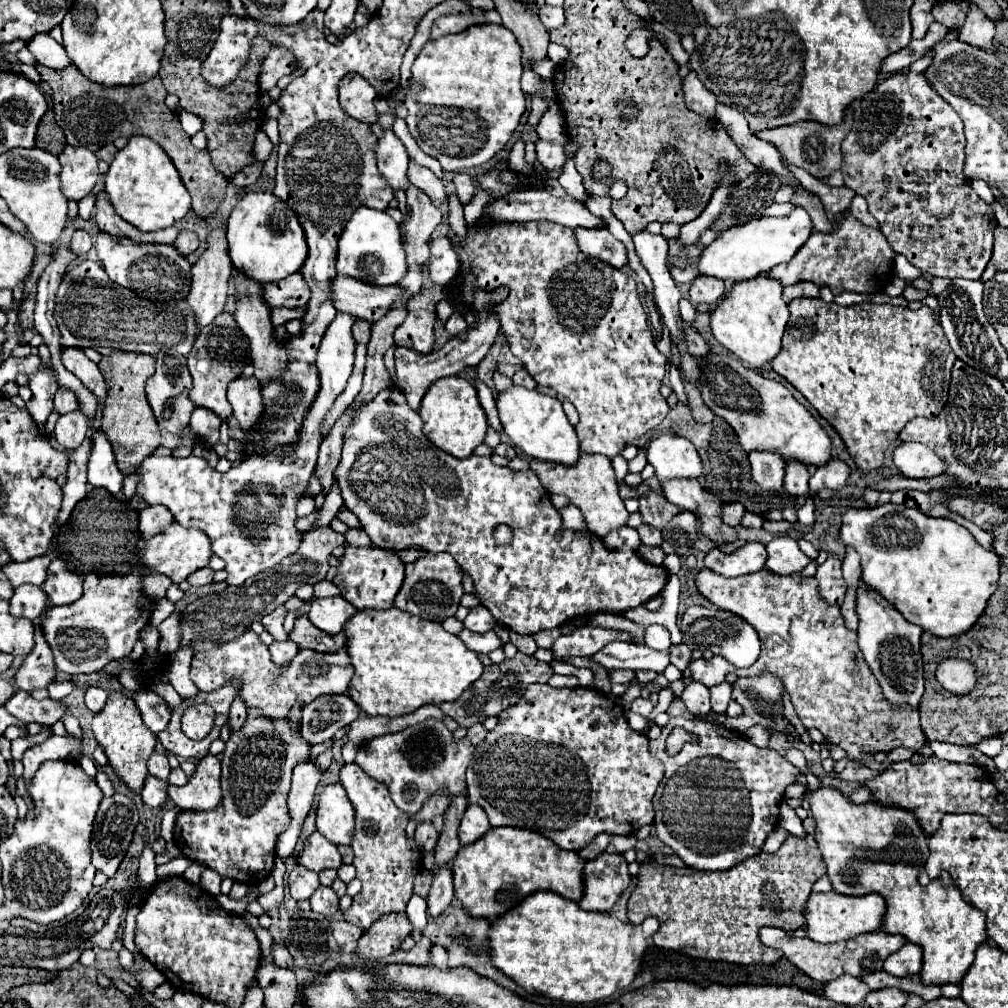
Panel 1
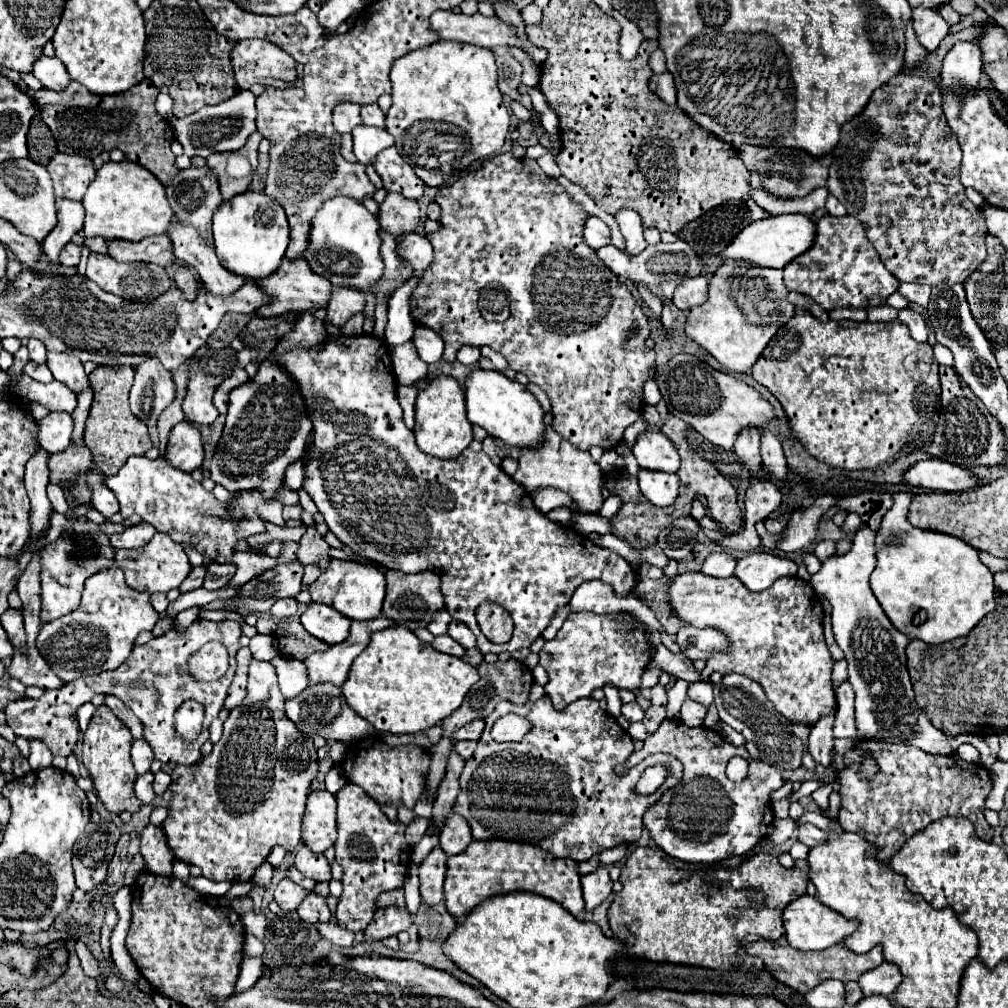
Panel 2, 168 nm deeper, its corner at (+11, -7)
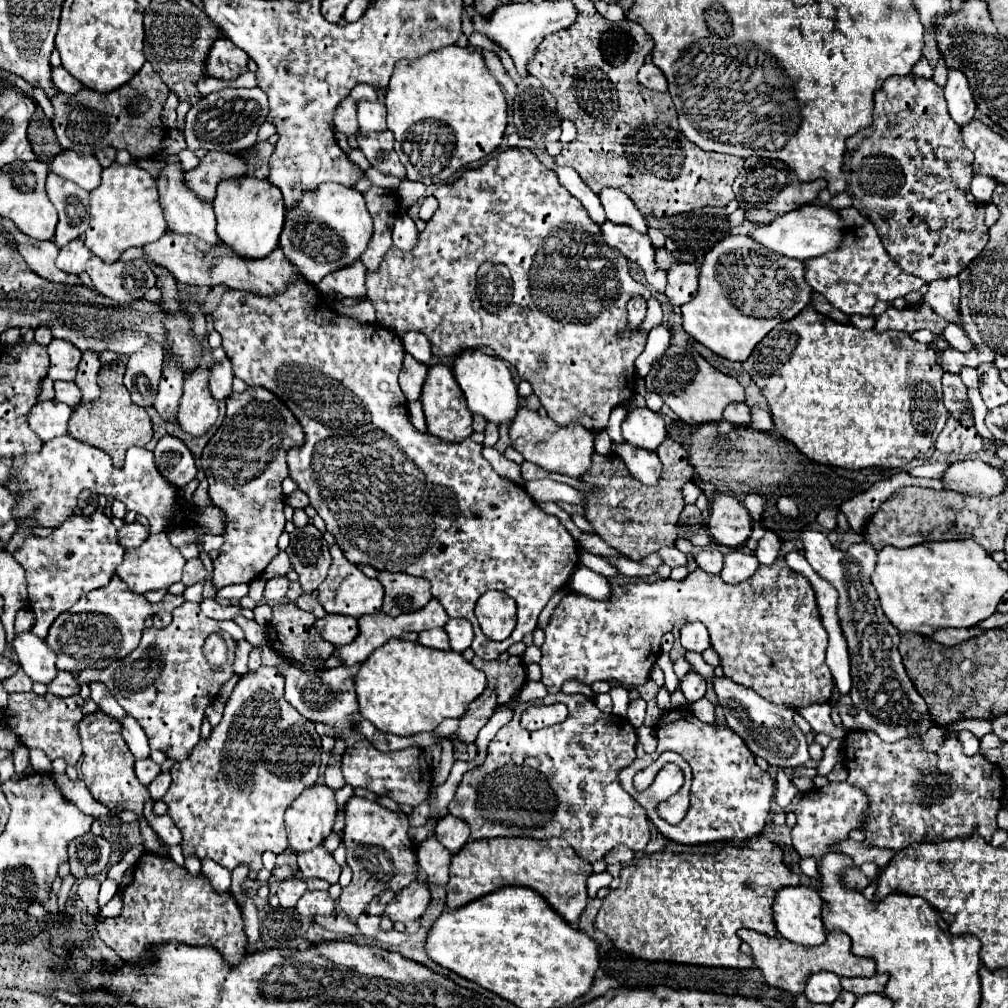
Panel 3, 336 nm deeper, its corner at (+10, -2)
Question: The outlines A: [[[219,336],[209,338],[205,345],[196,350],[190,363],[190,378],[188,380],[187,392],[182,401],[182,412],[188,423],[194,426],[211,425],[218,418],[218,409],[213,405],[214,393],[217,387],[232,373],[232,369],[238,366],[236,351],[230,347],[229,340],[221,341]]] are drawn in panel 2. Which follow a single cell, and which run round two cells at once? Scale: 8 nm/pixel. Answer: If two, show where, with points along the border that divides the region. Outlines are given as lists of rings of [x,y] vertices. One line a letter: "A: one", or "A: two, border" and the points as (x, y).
A: one

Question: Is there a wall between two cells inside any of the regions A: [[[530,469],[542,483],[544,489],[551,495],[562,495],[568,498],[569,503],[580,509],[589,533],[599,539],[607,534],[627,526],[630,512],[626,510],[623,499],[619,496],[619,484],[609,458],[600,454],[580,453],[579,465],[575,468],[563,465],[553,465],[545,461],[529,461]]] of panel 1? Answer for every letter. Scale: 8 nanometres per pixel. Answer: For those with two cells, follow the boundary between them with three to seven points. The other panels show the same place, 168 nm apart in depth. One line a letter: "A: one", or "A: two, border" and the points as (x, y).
A: one

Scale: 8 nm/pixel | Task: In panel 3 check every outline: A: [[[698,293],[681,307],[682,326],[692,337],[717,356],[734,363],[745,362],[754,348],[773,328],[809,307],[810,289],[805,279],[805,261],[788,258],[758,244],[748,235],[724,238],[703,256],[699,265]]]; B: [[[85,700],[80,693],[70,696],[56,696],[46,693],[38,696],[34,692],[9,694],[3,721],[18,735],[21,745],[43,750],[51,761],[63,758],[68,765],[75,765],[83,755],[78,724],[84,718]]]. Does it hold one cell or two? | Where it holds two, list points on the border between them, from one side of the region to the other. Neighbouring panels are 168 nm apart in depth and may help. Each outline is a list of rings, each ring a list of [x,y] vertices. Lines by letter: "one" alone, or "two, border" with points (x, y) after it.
A: one
B: one

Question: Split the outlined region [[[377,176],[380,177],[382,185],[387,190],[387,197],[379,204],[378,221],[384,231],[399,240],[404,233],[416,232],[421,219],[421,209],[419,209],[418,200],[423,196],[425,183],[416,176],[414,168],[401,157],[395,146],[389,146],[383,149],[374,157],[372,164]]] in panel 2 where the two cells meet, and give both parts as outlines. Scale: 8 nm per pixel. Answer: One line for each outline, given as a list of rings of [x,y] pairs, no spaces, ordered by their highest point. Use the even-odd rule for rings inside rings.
[[[395,146],[383,149],[374,157],[372,164],[387,192],[396,192],[407,199],[419,200],[425,183],[416,176],[414,168],[401,157]]]
[[[388,192],[387,197],[379,204],[378,221],[381,228],[396,240],[404,233],[416,232],[422,217],[417,201],[396,192]]]

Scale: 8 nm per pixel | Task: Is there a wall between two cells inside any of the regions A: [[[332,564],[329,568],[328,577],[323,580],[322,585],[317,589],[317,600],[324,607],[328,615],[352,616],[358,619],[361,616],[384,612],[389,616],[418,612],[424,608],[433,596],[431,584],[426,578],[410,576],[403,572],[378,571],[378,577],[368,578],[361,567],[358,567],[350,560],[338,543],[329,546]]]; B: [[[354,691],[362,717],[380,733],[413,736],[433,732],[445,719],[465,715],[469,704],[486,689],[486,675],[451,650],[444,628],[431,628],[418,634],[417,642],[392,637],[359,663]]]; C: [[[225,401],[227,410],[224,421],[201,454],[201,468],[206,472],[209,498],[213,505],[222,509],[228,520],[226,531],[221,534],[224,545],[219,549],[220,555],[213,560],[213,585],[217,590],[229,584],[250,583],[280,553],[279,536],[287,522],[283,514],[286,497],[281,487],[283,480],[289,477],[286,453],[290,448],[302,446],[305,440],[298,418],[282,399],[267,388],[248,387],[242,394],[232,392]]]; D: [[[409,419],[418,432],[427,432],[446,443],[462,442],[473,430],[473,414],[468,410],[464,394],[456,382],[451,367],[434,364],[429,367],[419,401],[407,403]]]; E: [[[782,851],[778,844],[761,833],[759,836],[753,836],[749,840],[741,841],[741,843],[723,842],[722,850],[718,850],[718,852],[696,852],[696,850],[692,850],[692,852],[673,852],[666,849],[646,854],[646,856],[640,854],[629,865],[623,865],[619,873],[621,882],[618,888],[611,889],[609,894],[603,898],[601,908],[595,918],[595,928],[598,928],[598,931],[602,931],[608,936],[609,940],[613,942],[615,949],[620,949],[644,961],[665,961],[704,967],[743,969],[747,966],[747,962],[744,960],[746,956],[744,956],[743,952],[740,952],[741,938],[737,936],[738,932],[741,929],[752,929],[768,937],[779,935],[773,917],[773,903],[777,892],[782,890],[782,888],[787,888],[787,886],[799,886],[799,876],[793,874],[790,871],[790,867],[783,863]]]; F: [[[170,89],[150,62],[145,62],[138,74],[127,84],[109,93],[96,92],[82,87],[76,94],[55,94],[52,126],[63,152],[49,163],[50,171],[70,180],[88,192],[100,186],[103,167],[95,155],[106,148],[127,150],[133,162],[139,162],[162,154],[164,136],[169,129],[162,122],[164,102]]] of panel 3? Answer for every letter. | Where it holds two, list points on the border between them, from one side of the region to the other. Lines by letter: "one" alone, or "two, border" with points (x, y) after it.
A: two, border (378, 577), (377, 580), (384, 591), (381, 610)
B: two, border (417, 642), (436, 649), (450, 649)
C: one
D: two, border (419, 400), (424, 416), (427, 431)
E: one
F: two, border (64, 151), (66, 149), (74, 149), (80, 153), (94, 155)

